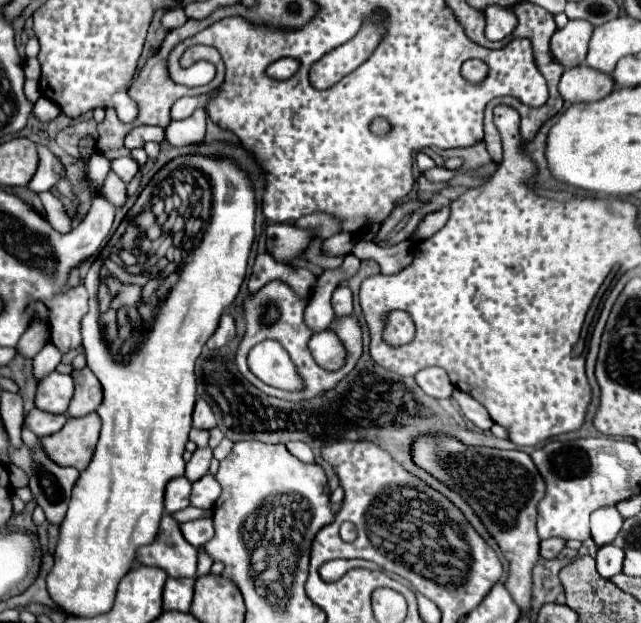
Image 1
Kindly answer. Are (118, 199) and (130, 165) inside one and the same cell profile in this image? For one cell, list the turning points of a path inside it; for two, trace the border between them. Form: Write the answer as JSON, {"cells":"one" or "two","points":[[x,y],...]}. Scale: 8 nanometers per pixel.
{"cells":"two","points":[[111,171],[114,171],[125,183],[127,183]]}

